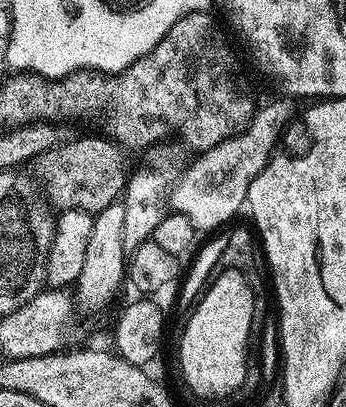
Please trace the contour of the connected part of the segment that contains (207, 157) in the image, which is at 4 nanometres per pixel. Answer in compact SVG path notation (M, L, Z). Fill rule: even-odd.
M283 95L277 98L277 101L272 101L261 109L257 108L251 121L233 137L227 137L213 149L203 150L197 156L200 158L189 169L187 166L175 182L170 194L171 204L192 220L197 231L219 230L231 222L228 220L239 209L245 208L250 183L256 178L258 171L266 167L278 147L282 132L294 117L293 102Z

